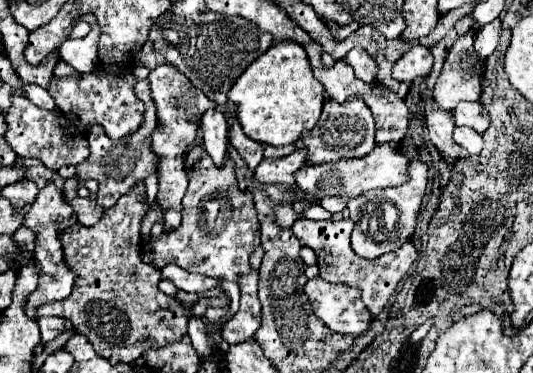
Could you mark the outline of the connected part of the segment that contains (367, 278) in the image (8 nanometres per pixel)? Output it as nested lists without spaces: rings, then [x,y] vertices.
[[[342,218],[338,222],[332,222],[332,220],[320,220],[320,222],[296,220],[296,224],[292,226],[296,238],[304,246],[308,246],[316,252],[320,276],[332,284],[346,284],[346,286],[360,288],[362,296],[364,296],[364,304],[368,306],[372,318],[376,318],[382,312],[382,308],[388,304],[398,282],[406,276],[408,268],[416,262],[416,248],[412,242],[406,242],[396,252],[380,256],[378,260],[358,258],[350,248],[350,228],[352,228],[350,218]]]

